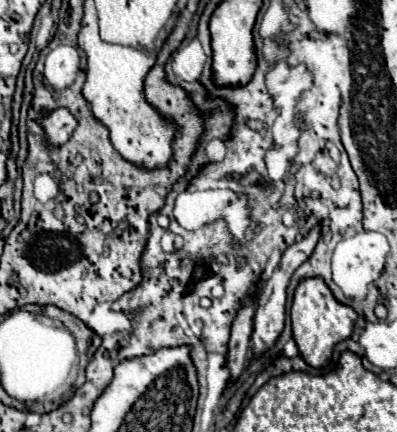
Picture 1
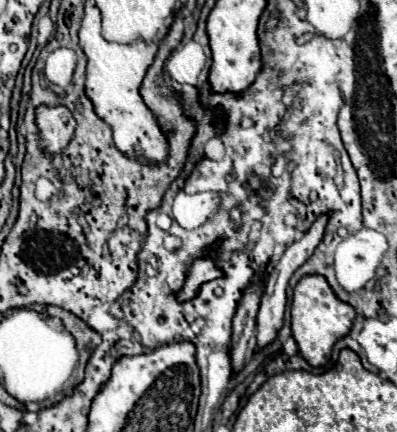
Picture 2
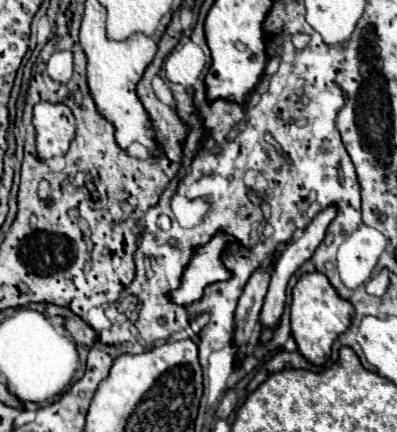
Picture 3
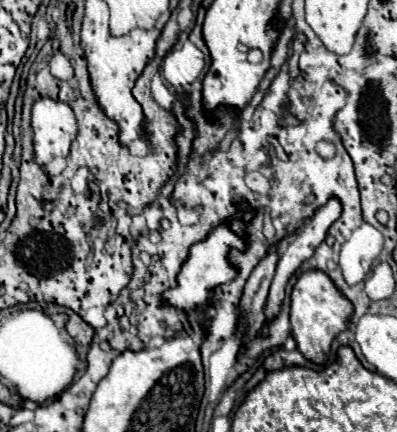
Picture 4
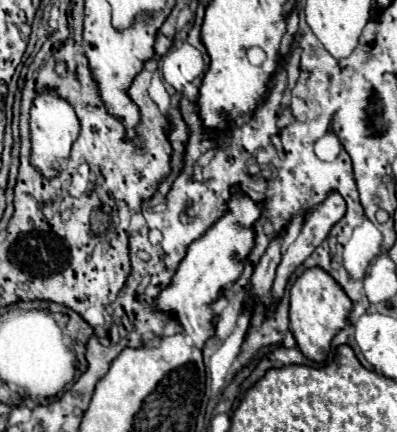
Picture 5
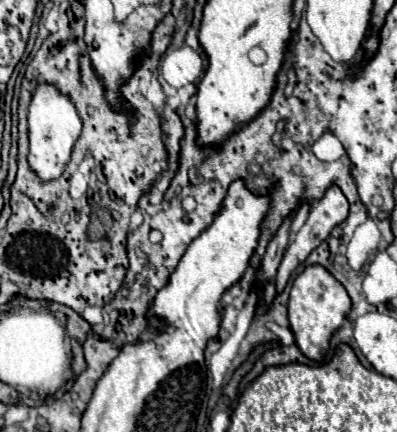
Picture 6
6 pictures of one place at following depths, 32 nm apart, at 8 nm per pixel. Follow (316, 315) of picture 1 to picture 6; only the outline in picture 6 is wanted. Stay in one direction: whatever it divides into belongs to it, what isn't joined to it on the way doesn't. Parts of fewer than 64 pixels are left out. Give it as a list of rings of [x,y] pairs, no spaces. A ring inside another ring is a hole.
[[[320,264],[306,266],[304,272],[296,276],[288,300],[288,320],[296,344],[306,358],[320,362],[326,356],[330,336],[342,326],[348,312],[350,312],[348,292],[324,266]]]

